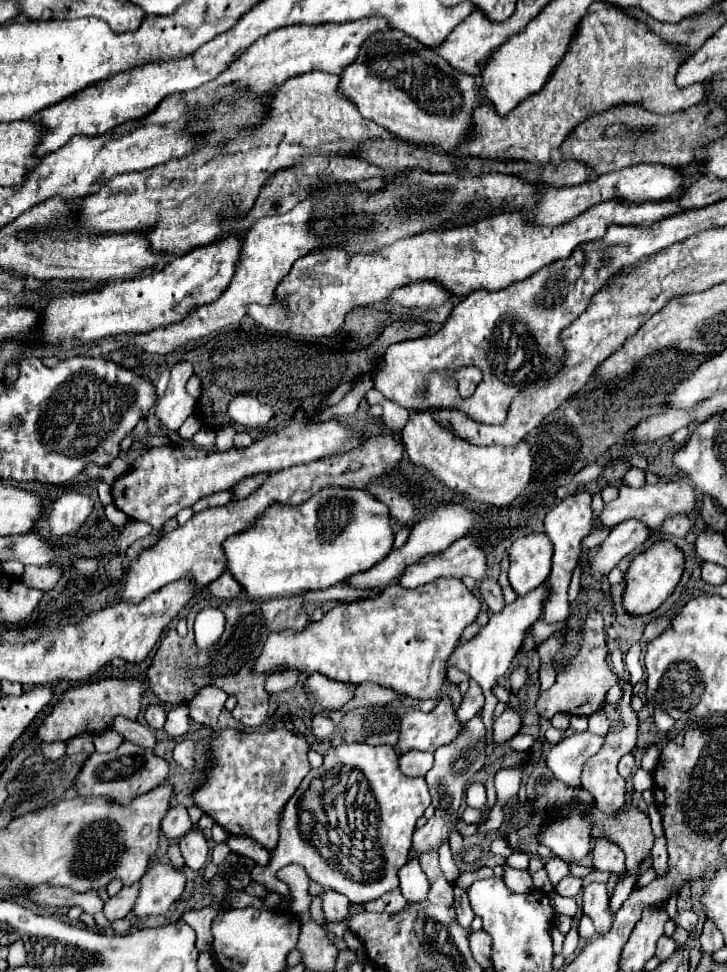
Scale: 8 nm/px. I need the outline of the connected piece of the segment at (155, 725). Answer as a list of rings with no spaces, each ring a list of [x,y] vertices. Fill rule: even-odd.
[[[160,704],[148,706],[146,712],[144,712],[144,718],[146,718],[146,722],[148,722],[148,726],[150,726],[152,730],[162,730],[162,726],[164,726],[164,722],[166,722],[166,710],[164,710],[164,706],[160,706]]]

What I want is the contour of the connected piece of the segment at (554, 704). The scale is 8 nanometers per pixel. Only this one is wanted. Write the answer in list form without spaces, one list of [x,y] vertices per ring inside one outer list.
[[[590,612],[584,628],[582,628],[582,646],[578,656],[572,660],[572,664],[558,672],[556,682],[552,688],[548,688],[544,694],[538,696],[536,710],[542,718],[550,720],[556,712],[566,712],[572,716],[592,716],[600,712],[606,704],[606,692],[616,684],[616,674],[608,664],[608,644],[606,644],[606,634],[604,634],[604,624],[602,624],[602,614],[600,612]]]

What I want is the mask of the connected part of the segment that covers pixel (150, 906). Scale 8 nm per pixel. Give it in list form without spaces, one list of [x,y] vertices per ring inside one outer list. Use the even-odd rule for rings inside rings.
[[[152,866],[140,878],[140,896],[134,904],[136,916],[162,916],[178,902],[186,876],[172,866]]]

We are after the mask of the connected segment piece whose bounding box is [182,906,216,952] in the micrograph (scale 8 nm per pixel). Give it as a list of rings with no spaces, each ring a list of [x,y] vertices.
[[[212,906],[204,910],[190,910],[190,912],[184,912],[182,918],[196,932],[196,948],[200,952],[210,950],[210,924],[216,918],[216,910]]]

